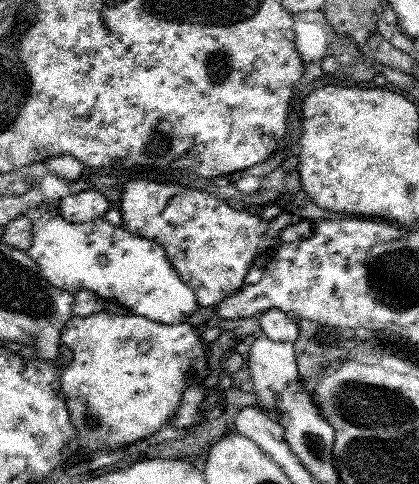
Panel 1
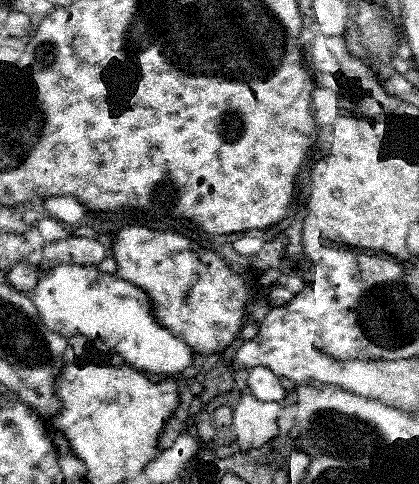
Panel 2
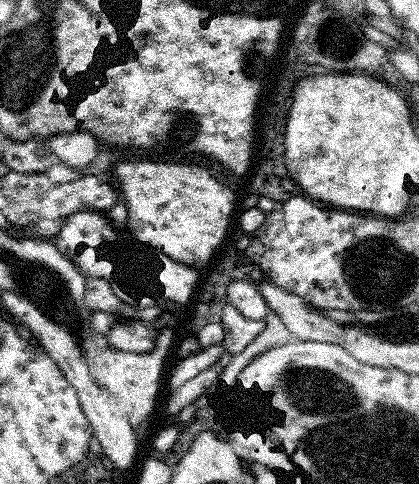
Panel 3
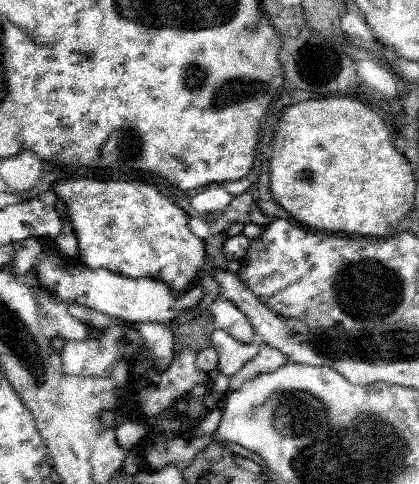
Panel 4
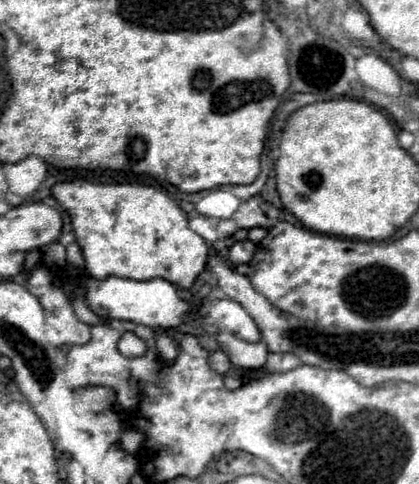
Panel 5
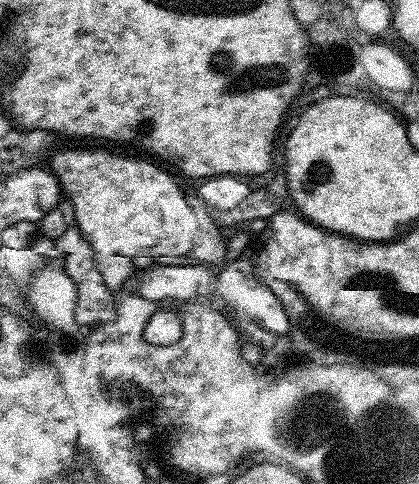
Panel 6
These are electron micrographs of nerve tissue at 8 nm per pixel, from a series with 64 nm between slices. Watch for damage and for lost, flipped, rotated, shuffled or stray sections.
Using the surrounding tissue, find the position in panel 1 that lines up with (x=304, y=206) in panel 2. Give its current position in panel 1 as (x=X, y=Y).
(x=300, y=142)

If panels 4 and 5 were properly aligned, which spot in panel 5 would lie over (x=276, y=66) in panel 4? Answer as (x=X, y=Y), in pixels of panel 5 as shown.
(x=279, y=70)

